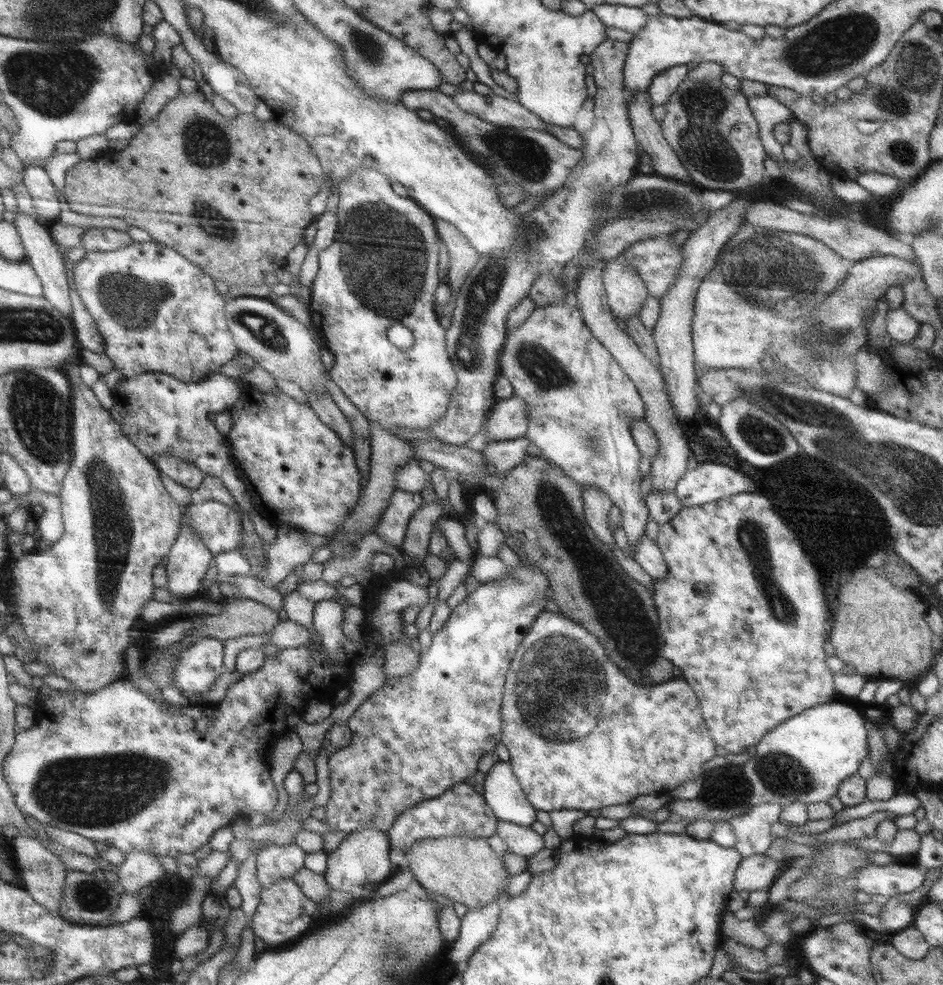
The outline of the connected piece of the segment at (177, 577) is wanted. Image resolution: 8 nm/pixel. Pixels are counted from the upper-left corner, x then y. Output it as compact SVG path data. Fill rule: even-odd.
M182 526L165 565L168 590L183 601L192 598L202 590L202 579L209 576L208 566L213 557L206 544L198 540L198 534L190 526Z

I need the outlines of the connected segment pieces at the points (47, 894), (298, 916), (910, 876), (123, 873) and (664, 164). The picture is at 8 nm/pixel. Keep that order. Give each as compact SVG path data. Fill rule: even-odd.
M25 836L14 837L14 865L18 874L24 881L24 889L37 904L46 908L47 912L60 915L60 901L62 901L62 888L66 881L66 865L50 852L39 840Z
M294 878L280 879L276 885L260 892L260 901L251 920L252 931L254 936L265 942L267 948L290 946L314 927L318 911L318 904L302 894Z
M898 861L886 866L872 865L860 868L856 889L871 896L892 897L913 892L922 886L927 870L918 865L901 864Z
M133 850L126 853L125 861L118 866L116 876L125 894L137 895L142 887L160 881L166 874L166 869L154 851Z
M647 90L631 96L627 104L629 119L642 152L650 155L655 174L694 185L677 152L668 144L661 122L652 113L653 107Z

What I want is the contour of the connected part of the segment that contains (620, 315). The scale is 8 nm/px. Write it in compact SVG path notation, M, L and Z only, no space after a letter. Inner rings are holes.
M623 257L609 261L604 269L603 283L609 307L618 321L635 314L639 316L649 294L643 280L625 265Z

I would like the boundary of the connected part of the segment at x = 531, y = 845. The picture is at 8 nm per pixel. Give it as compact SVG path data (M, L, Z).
M497 821L497 835L506 842L510 853L533 857L544 848L544 838L532 827L523 827L508 821Z

